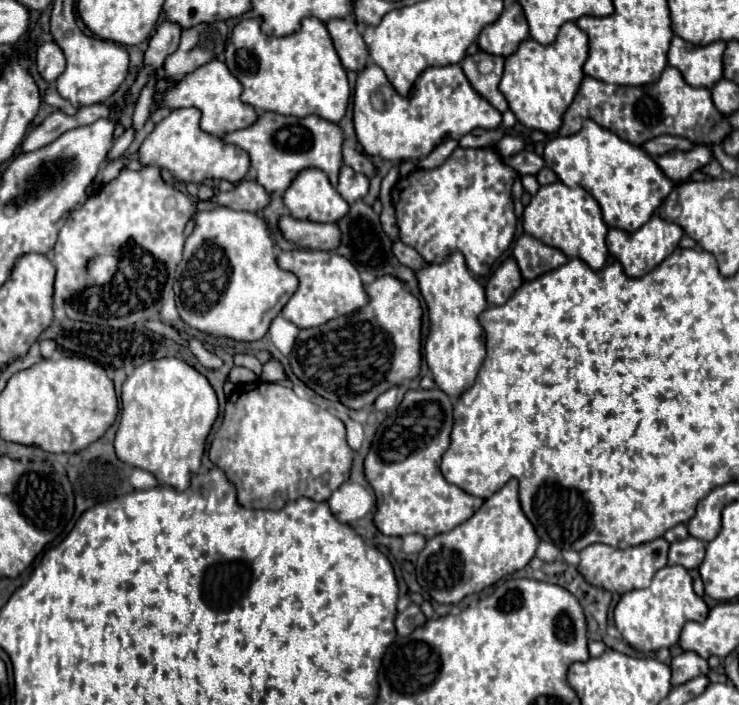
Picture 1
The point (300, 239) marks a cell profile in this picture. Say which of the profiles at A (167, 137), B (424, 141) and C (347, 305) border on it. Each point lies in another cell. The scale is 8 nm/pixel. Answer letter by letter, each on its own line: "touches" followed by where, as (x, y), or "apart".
A: apart
B: apart
C: touches (315, 249)

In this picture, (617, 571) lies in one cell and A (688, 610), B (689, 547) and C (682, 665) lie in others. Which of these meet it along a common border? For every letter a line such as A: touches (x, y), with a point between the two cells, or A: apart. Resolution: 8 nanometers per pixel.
A: touches (648, 584)
B: touches (667, 553)
C: apart

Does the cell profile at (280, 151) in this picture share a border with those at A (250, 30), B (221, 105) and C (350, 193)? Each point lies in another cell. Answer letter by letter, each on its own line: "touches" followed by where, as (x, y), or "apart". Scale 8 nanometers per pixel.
A: touches (300, 117)
B: touches (243, 127)
C: touches (339, 175)

